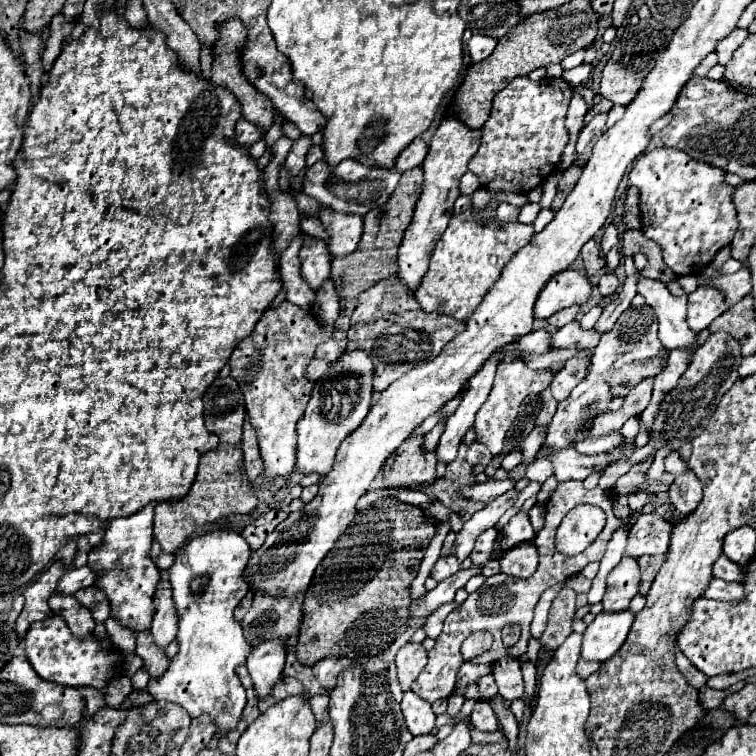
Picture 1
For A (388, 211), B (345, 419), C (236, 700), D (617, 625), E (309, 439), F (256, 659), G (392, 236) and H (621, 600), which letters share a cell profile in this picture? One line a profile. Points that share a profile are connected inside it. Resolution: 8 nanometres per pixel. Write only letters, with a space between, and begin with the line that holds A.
A G
B E
C
D
F
H

